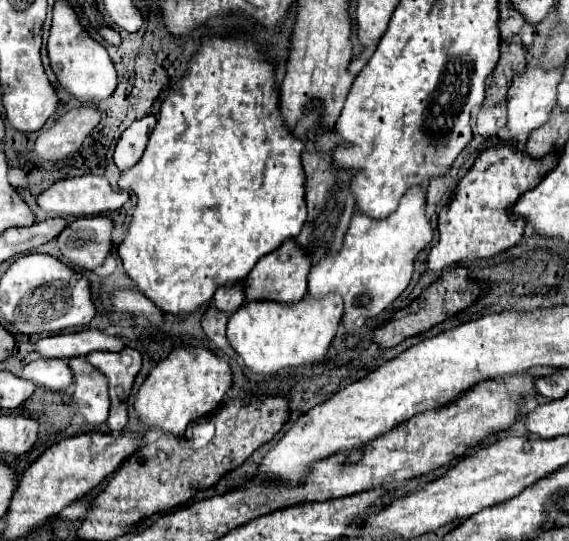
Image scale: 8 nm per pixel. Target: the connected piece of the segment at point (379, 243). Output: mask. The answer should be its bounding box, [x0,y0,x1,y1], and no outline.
[307,185,433,331]

